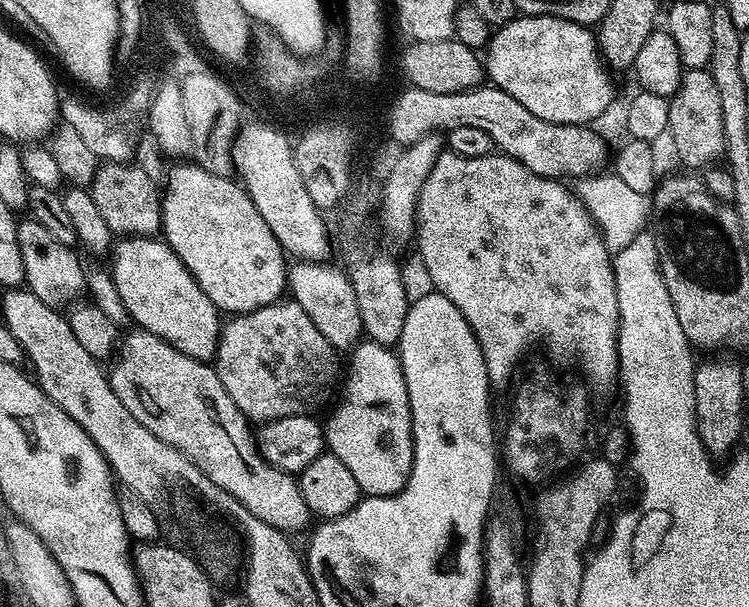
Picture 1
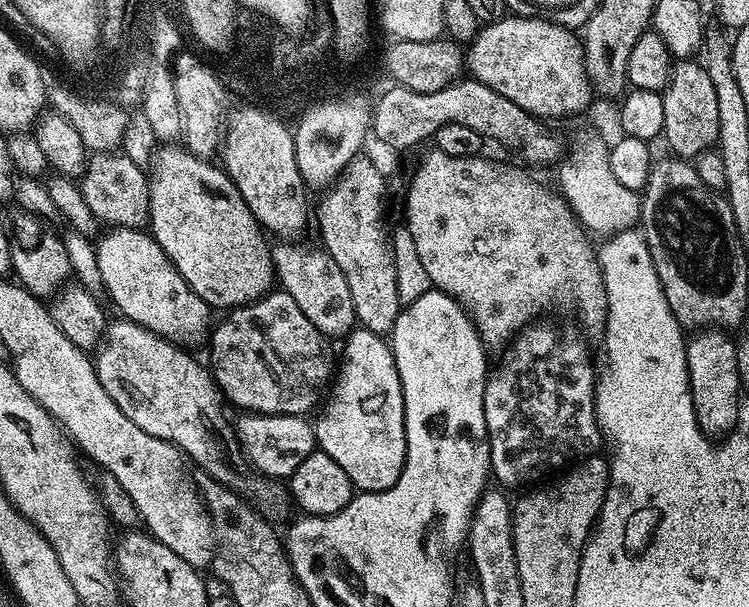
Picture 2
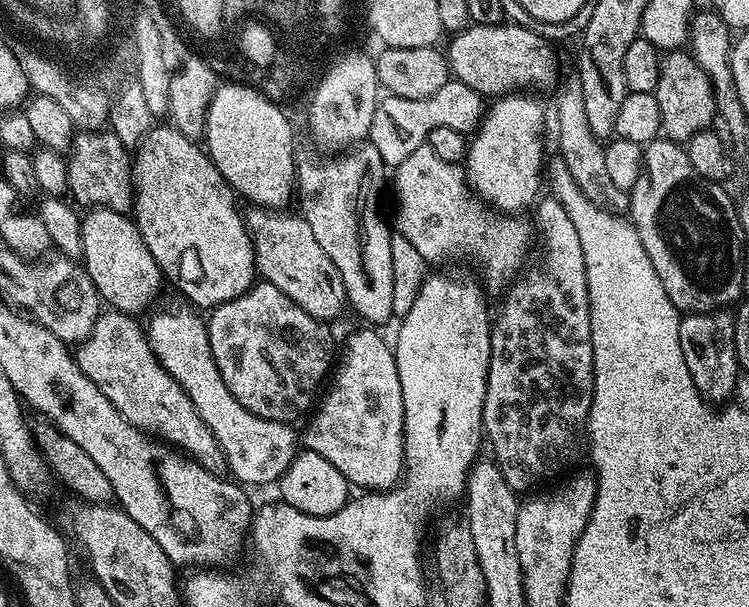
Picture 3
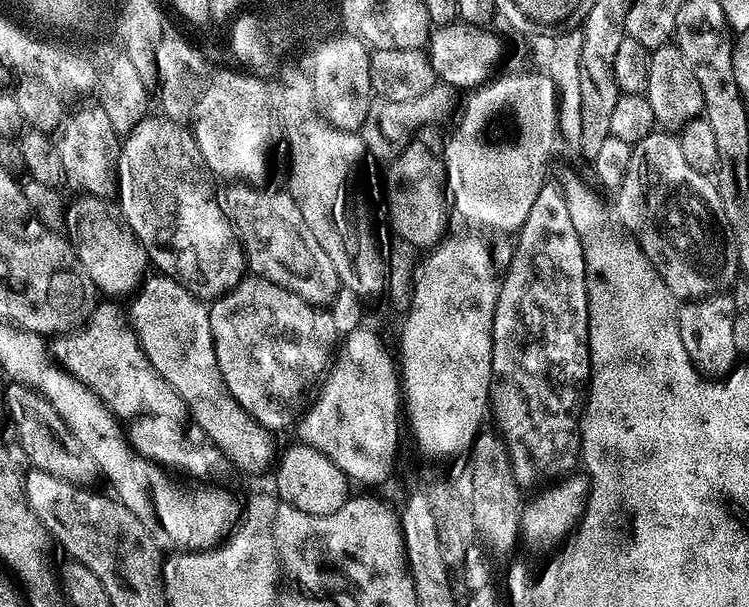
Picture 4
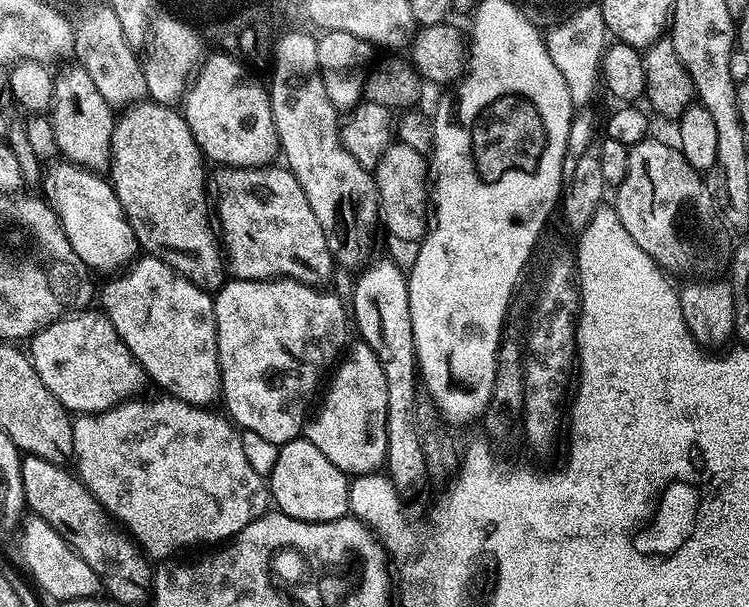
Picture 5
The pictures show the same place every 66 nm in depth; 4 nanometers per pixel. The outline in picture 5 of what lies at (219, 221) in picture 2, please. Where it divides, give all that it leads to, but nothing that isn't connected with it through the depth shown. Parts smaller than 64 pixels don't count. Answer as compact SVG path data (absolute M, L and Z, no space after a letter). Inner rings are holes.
M141 102L135 106L129 107L127 111L117 119L116 129L112 132L112 163L110 165L110 173L112 172L112 176L110 175L110 180L116 189L118 202L126 214L130 226L134 230L136 241L147 255L158 258L162 262L166 262L166 266L173 268L179 276L186 278L190 283L194 286L198 286L204 292L212 294L223 288L226 283L226 256L222 251L221 241L218 239L213 225L212 228L208 225L208 216L210 220L210 188L209 185L208 188L204 185L204 164L206 165L204 153L201 152L198 142L190 130L190 126L184 121L183 115L181 115L175 107L167 104Z

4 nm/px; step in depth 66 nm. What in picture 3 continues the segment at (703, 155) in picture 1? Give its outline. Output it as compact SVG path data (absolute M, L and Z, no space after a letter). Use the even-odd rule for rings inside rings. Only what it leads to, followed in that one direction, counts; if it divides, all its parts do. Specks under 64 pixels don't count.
M677 50L661 55L658 86L654 95L660 111L660 127L669 140L687 142L694 134L698 134L716 120L712 83L702 66L698 66L691 51Z

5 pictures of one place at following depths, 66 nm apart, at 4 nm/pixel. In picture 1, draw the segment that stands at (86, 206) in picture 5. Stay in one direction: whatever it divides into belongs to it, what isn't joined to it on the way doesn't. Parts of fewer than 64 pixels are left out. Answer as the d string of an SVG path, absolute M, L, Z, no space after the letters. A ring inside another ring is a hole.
M130 236L115 241L110 252L111 256L110 271L114 285L118 288L122 302L125 303L128 316L136 319L140 323L137 325L143 331L162 338L182 354L195 360L211 361L215 357L216 347L220 341L222 313L214 306L214 302L210 302L210 298L206 298L202 286L198 286L198 282L188 273L172 247L163 238L156 236Z

